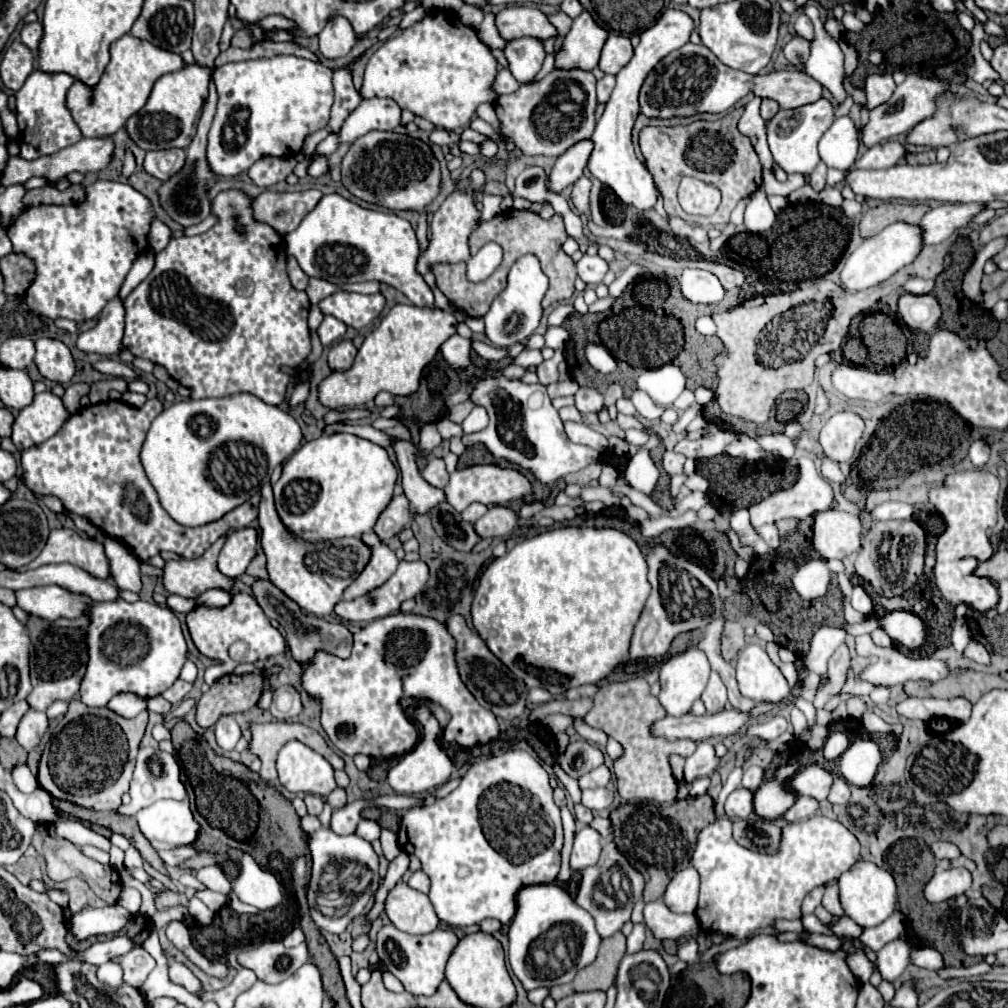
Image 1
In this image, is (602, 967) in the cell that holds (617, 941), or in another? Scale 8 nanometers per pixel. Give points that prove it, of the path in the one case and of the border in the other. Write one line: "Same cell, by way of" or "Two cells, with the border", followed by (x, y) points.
Same cell, by way of (610, 955)

